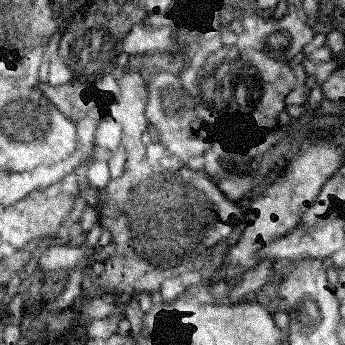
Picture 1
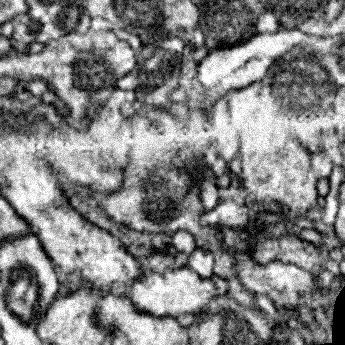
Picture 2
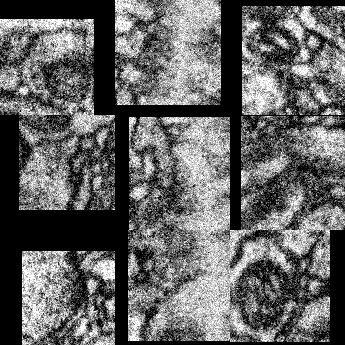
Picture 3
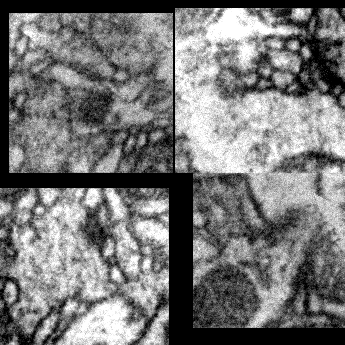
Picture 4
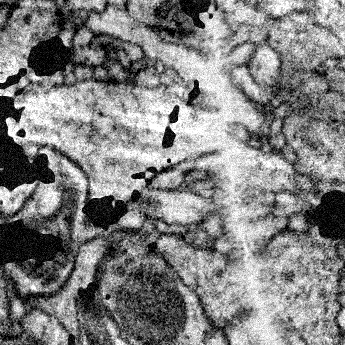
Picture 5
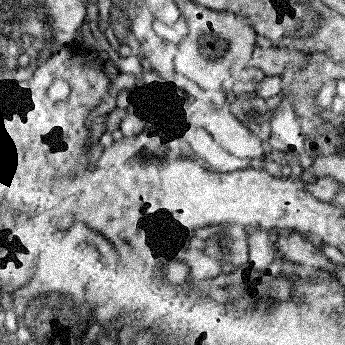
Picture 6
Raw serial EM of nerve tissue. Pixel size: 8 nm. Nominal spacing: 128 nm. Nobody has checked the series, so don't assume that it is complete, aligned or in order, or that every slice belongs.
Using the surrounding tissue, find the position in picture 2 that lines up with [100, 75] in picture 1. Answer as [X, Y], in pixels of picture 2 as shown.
[223, 39]

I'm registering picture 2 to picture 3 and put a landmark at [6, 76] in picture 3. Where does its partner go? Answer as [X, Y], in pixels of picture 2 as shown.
[289, 19]

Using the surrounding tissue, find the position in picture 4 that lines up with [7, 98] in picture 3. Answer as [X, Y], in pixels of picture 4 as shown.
[60, 42]

